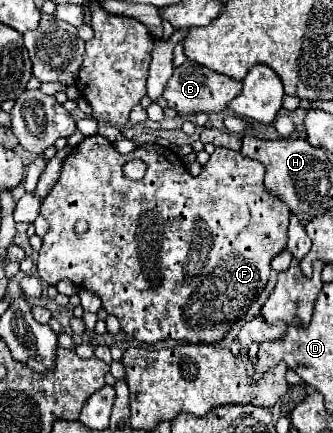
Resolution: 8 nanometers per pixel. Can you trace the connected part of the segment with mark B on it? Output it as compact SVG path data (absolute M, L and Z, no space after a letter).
M185 61L183 65L173 69L171 79L165 85L165 93L163 97L167 99L169 107L177 109L179 115L191 115L191 113L211 113L211 111L221 111L229 105L229 101L233 97L237 97L241 93L241 81L233 79L233 77L225 77L217 71L211 71L203 65L197 65L193 61Z

